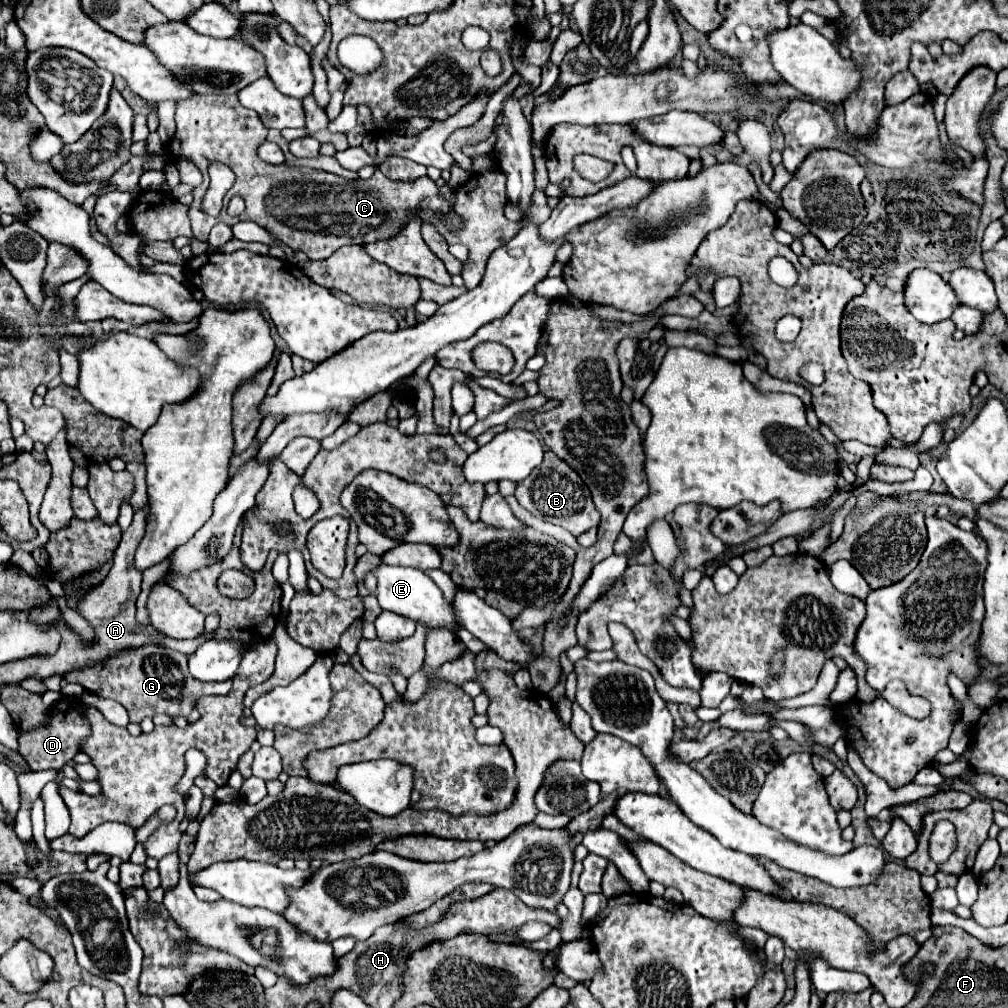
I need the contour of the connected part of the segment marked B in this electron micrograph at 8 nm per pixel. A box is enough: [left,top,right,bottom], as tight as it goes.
[515,452,599,536]

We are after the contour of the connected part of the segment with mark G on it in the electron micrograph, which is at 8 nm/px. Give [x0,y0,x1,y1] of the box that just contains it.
[65,646,231,724]

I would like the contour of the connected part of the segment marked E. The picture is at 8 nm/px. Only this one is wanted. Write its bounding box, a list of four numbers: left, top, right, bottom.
[369,564,457,630]

